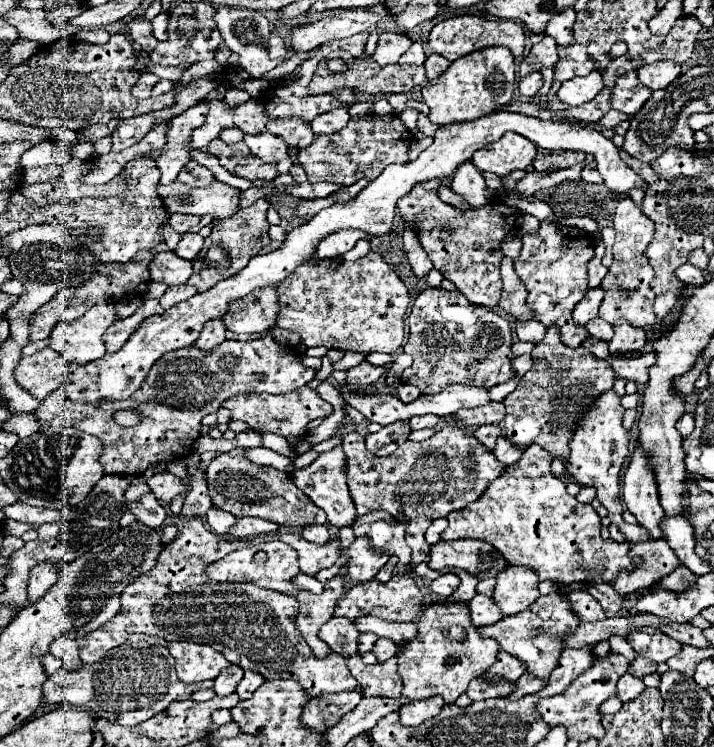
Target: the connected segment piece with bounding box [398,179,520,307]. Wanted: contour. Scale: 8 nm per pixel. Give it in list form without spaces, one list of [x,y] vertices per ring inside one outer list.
[[[440,179],[416,183],[416,187],[400,199],[398,209],[406,223],[416,223],[418,239],[424,245],[432,265],[444,273],[444,277],[452,281],[472,305],[494,307],[498,305],[502,292],[500,243],[506,233],[516,229],[516,217],[520,211],[504,203],[488,203],[478,209],[460,211],[446,205],[438,197],[438,187]]]

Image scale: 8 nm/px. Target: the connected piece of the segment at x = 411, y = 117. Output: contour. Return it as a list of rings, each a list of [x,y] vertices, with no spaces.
[[[404,109],[398,117],[406,123],[406,127],[416,135],[418,131],[416,131],[416,121],[418,121],[418,115],[420,115],[420,111],[418,109]]]

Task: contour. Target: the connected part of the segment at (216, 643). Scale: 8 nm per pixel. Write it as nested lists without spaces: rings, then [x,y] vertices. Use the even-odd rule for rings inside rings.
[[[194,517],[182,527],[178,537],[162,549],[156,567],[136,577],[132,585],[124,587],[120,595],[122,601],[120,613],[114,615],[104,627],[78,639],[82,663],[90,665],[100,661],[106,651],[126,643],[126,639],[132,633],[146,633],[146,635],[158,635],[166,641],[182,639],[182,641],[196,641],[202,645],[210,645],[216,651],[220,651],[230,663],[242,669],[252,669],[264,675],[264,679],[298,681],[310,697],[318,697],[324,693],[352,691],[356,687],[356,679],[350,675],[346,659],[340,657],[338,653],[326,655],[324,659],[316,659],[308,643],[304,643],[300,631],[296,631],[294,621],[228,621],[228,605],[216,605],[216,589],[206,589],[206,593],[190,593],[194,585],[202,585],[200,579],[204,579],[204,571],[210,563],[222,559],[230,551],[275,540],[285,542],[297,551],[300,572],[310,576],[316,575],[320,569],[334,565],[340,555],[338,535],[334,535],[332,541],[322,547],[292,533],[262,534],[245,541],[240,539],[228,541],[208,531],[202,519]],[[190,595],[194,595],[196,601],[188,601]]]

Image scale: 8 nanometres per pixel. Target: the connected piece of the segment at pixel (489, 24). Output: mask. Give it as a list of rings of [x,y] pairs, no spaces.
[[[460,15],[460,17],[444,19],[438,25],[434,25],[430,31],[428,43],[434,49],[434,53],[450,61],[456,61],[458,57],[464,57],[468,53],[474,53],[486,47],[496,47],[496,45],[508,47],[514,57],[520,57],[526,47],[526,35],[524,35],[522,25],[516,21],[498,21],[498,19],[482,19],[474,15]]]

